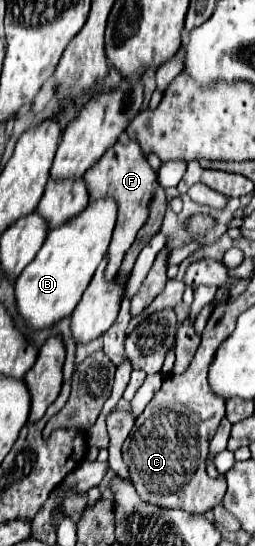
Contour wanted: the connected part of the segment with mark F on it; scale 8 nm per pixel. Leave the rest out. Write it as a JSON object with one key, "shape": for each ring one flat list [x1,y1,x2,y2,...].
{"shape":[[129,139,127,143,117,141,111,149,107,149,107,153,97,161,97,165,93,169,89,169,85,173,85,183,89,187,91,199,99,199,99,197,113,197,119,205,119,217,117,217,117,225,115,225,115,233,109,245,109,263,105,269,105,277,113,279,119,271,119,265,127,253,127,249,133,245,137,231,145,225,147,217,149,217,149,203,153,199,155,193,155,181,157,181,157,173,151,169,151,165,147,163,143,149,139,145,139,141]]}

